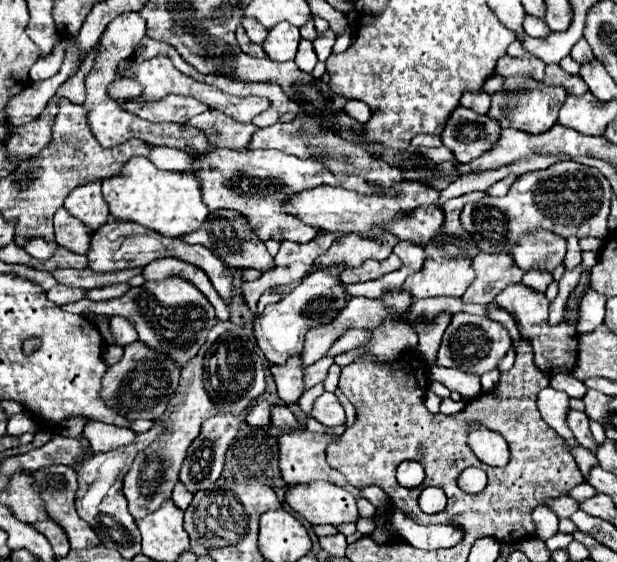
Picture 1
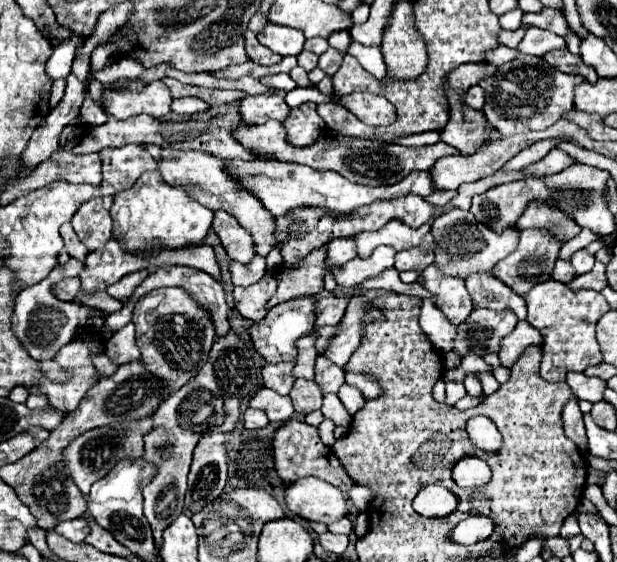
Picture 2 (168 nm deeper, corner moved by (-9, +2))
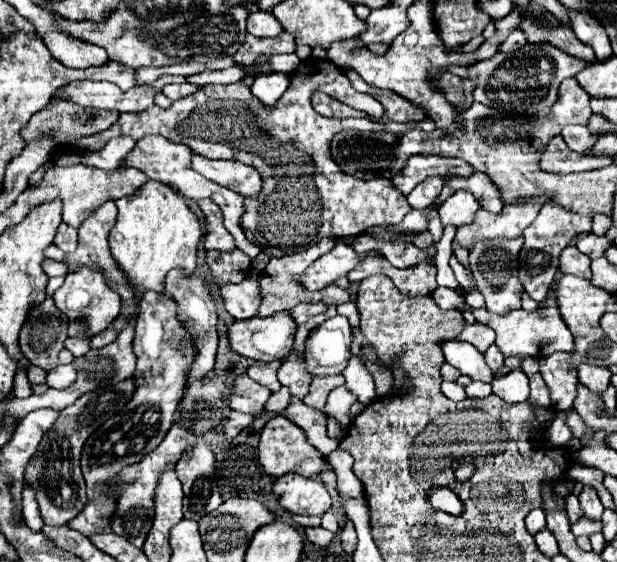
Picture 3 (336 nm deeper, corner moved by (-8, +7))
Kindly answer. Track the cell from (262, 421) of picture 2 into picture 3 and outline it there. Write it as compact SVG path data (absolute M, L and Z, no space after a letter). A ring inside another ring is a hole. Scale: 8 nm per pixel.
M231 411L227 421L225 421L225 437L233 439L239 431L243 431L245 427L249 427L253 423L253 415L251 413L241 413L241 411Z

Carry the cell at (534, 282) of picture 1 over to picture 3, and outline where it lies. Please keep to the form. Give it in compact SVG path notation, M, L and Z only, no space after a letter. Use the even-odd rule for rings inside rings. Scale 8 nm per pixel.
M575 245L565 247L561 251L561 255L559 255L559 269L561 269L561 273L571 273L575 277L591 279L589 263L591 263L591 259L585 257L583 253L579 253L579 249Z

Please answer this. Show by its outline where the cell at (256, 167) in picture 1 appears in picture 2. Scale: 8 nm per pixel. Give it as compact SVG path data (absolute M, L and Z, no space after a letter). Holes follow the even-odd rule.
M162 150L158 170L164 182L168 182L170 186L182 186L184 190L188 190L188 194L192 194L192 198L198 198L198 202L208 206L210 210L226 210L228 214L232 214L240 222L240 226L244 226L244 230L252 234L252 242L256 242L256 254L264 258L274 244L274 226L276 226L274 216L268 214L268 210L262 206L262 202L256 196L240 188L230 178L224 164L226 164L224 160L206 152Z

